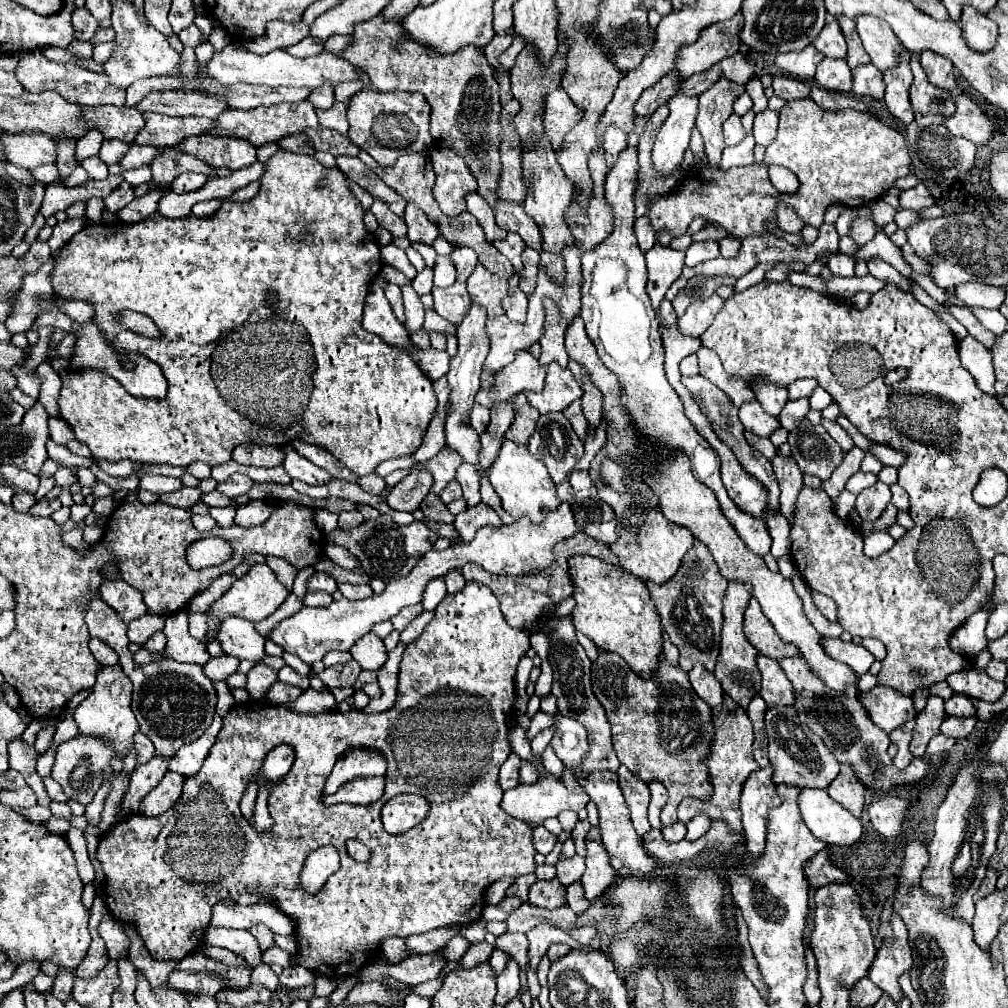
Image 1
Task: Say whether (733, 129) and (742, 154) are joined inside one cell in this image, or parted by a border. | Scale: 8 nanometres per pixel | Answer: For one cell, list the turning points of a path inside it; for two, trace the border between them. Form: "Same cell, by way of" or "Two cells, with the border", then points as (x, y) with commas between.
Two cells, with the border (725, 147), (732, 147), (738, 145), (744, 139), (744, 136), (747, 133)

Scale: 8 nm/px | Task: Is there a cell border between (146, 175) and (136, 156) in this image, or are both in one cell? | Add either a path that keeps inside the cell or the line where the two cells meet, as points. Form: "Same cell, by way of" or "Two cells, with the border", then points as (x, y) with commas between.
Two cells, with the border (123, 171), (131, 170), (134, 168), (140, 168), (140, 166), (150, 165)

